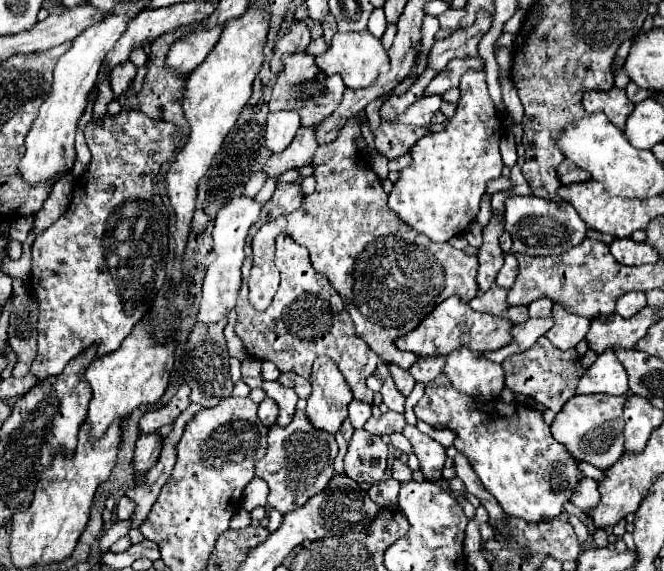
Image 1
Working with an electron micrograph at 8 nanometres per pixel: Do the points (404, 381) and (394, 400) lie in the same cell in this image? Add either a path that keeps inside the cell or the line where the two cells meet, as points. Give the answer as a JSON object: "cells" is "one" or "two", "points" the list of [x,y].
{"cells":"two","points":[[388,366],[390,376],[393,378],[394,384],[406,398]]}

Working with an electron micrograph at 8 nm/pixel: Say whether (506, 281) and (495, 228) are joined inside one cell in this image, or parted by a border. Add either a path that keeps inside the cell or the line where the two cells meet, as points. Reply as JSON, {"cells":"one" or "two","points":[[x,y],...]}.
{"cells":"two","points":[[496,284],[496,278],[499,274],[499,271],[501,270],[501,267],[503,266],[505,254]]}

